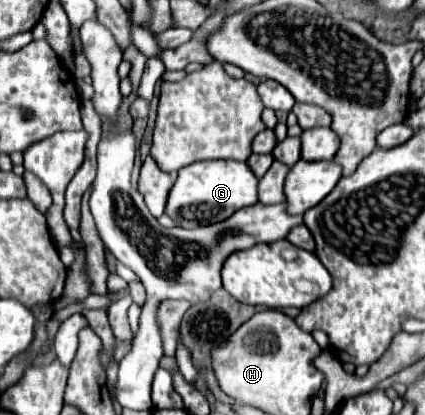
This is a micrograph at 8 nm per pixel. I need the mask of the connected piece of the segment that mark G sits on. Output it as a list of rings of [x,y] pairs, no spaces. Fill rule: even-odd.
[[[198,161],[178,171],[178,179],[172,185],[172,193],[168,193],[164,213],[180,227],[196,227],[196,221],[202,225],[220,223],[238,209],[258,203],[256,189],[258,179],[242,161]]]

